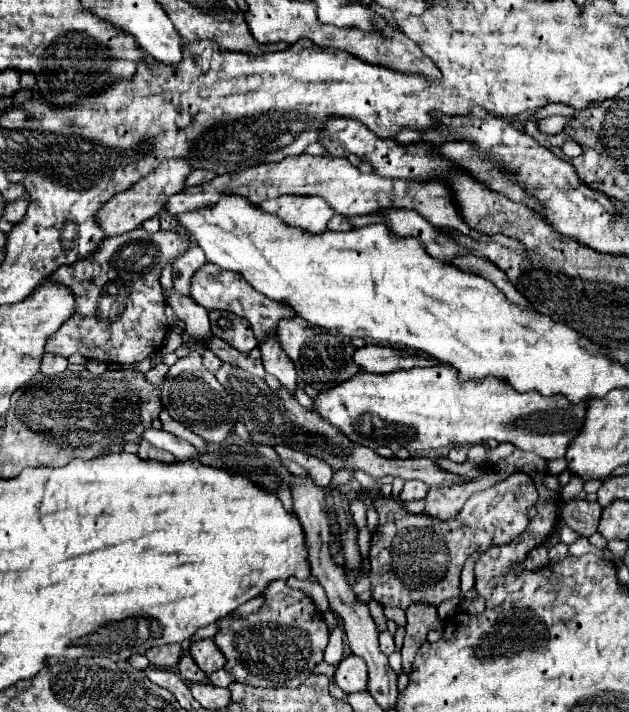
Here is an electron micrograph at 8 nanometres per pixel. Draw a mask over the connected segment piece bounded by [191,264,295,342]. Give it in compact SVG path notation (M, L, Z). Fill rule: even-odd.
M205 264L195 272L191 280L191 296L197 304L201 304L207 310L227 310L241 318L247 318L259 342L263 342L263 338L267 338L269 334L277 332L277 324L281 318L295 316L293 308L285 308L285 304L277 304L275 300L269 300L267 296L261 296L257 290L253 290L251 284L247 284L247 280L241 274L221 270L215 264Z

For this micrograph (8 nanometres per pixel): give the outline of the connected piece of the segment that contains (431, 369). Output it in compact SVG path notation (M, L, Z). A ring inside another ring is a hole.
M437 364L437 366L427 366L427 368L397 370L397 372L391 372L391 374L369 374L369 372L361 372L353 380L347 380L345 384L339 384L339 386L327 390L327 392L321 392L315 398L315 412L321 418L325 418L327 422L331 422L333 426L337 426L349 440L353 440L357 444L365 444L369 448L389 446L393 452L397 452L399 448L405 448L409 452L423 452L427 448L459 446L459 444L479 444L483 440L491 440L493 438L497 442L511 442L511 444L515 444L521 450L535 452L537 456L541 456L545 460L557 460L557 458L565 458L565 452L569 448L569 444L581 432L581 428L585 424L587 402L589 400L581 400L581 404L569 404L569 400L565 400L565 396L541 396L539 392L517 392L515 388L509 388L509 384L505 384L505 380L497 380L497 376L487 376L485 380L457 380L457 372L453 372L453 368L449 368L447 364Z

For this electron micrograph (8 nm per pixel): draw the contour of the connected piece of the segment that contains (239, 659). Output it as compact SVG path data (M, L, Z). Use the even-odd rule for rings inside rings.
M281 580L281 620L273 620L279 610L275 584L265 590L265 596L267 604L259 612L249 616L231 614L221 618L217 622L219 632L213 640L227 656L225 670L237 682L261 688L297 688L313 674L313 668L323 660L323 652L329 640L329 628L303 590L293 590Z

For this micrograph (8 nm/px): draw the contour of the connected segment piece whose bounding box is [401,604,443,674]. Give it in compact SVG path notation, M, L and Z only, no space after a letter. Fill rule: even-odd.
M413 604L413 608L407 610L407 636L403 644L403 670L409 674L413 670L411 662L417 656L417 648L427 640L429 630L443 630L443 620L437 614L435 606L425 604Z

